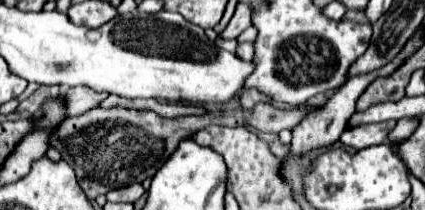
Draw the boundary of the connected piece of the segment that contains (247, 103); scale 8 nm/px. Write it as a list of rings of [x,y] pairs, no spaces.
[[[252,88],[250,90],[244,90],[242,92],[242,96],[240,96],[240,106],[242,108],[254,108],[258,102],[270,102],[270,98],[266,98],[266,96],[262,96],[260,92],[254,92]]]

